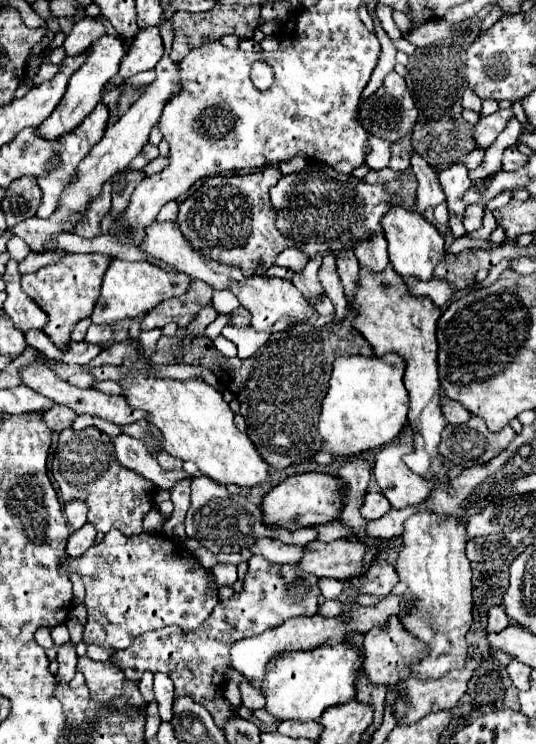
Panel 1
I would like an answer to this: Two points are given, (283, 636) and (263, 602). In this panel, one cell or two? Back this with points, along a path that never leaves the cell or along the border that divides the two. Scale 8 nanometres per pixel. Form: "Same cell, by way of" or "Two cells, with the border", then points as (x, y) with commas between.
Two cells, with the border (232, 667), (230, 649), (235, 642), (262, 634), (273, 628), (278, 628), (290, 619), (297, 619), (303, 616), (309, 617), (319, 612)

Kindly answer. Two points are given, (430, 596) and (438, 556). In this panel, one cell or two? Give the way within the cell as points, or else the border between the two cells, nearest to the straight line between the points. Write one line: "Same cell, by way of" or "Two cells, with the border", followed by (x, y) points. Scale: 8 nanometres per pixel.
Same cell, by way of (436, 576)

